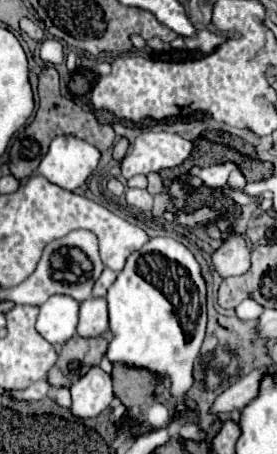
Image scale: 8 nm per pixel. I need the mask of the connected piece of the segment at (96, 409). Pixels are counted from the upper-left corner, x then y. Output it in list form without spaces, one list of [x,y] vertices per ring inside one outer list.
[[[93,366],[83,378],[71,384],[71,396],[73,396],[71,412],[75,416],[79,418],[99,416],[105,408],[109,408],[113,400],[111,378],[99,366]]]

